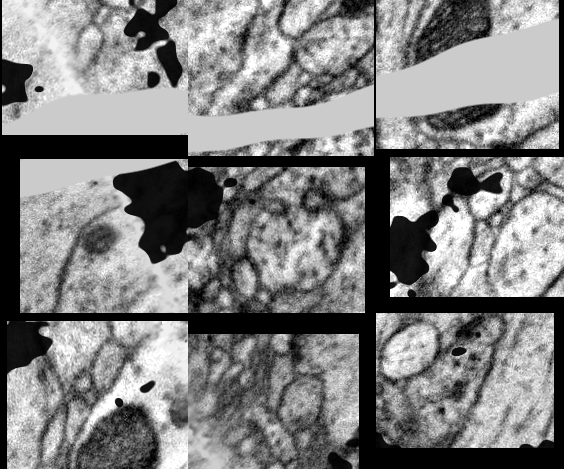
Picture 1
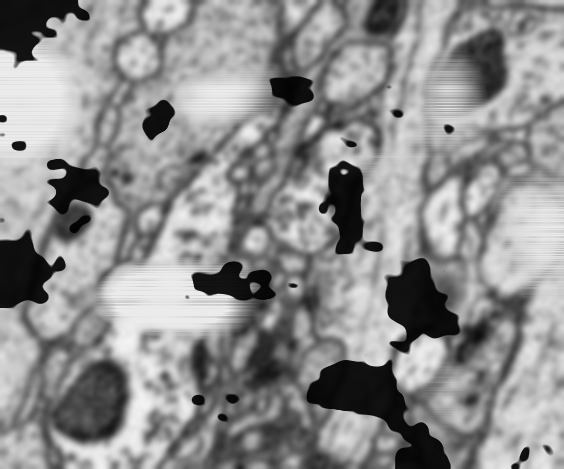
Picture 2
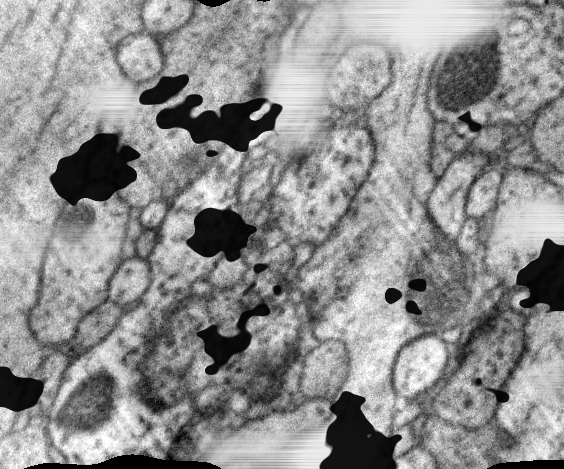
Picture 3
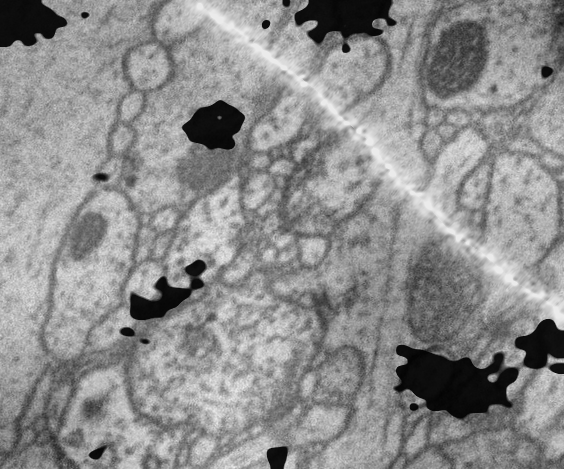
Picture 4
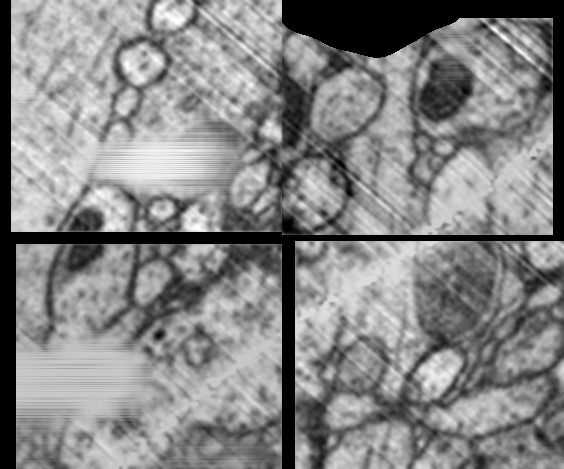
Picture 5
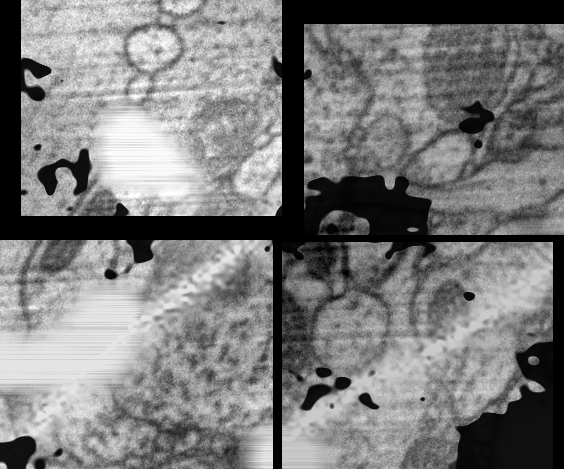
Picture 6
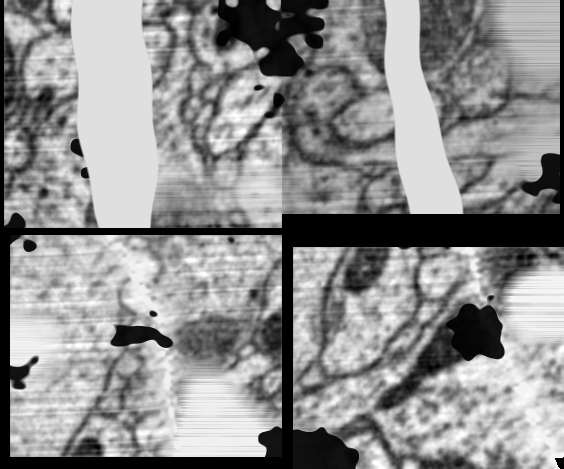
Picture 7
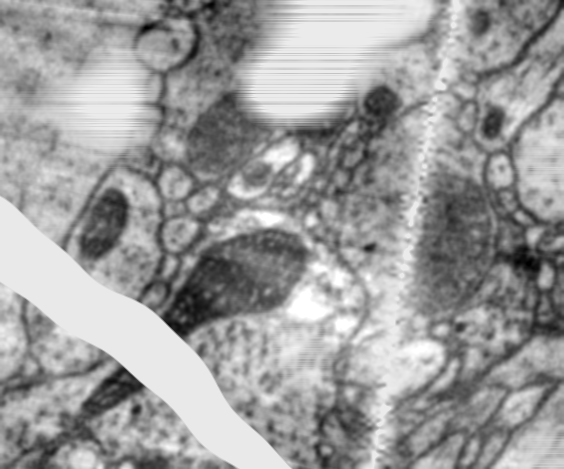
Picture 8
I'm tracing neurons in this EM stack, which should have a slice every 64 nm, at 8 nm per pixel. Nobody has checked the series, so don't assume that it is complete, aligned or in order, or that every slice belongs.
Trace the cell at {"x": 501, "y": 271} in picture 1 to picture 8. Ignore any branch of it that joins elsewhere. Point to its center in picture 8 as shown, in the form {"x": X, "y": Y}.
{"x": 555, "y": 161}

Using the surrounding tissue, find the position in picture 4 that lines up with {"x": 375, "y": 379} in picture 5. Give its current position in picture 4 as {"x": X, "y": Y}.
{"x": 362, "y": 387}

